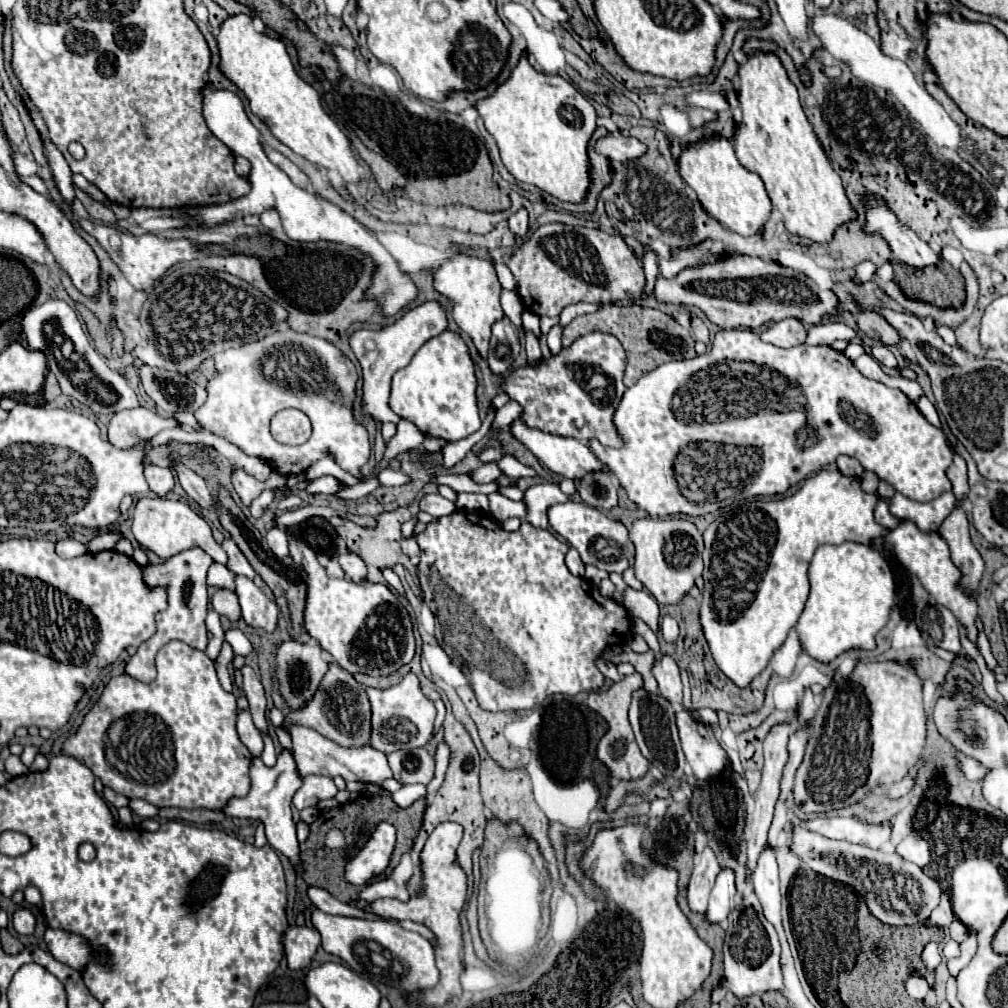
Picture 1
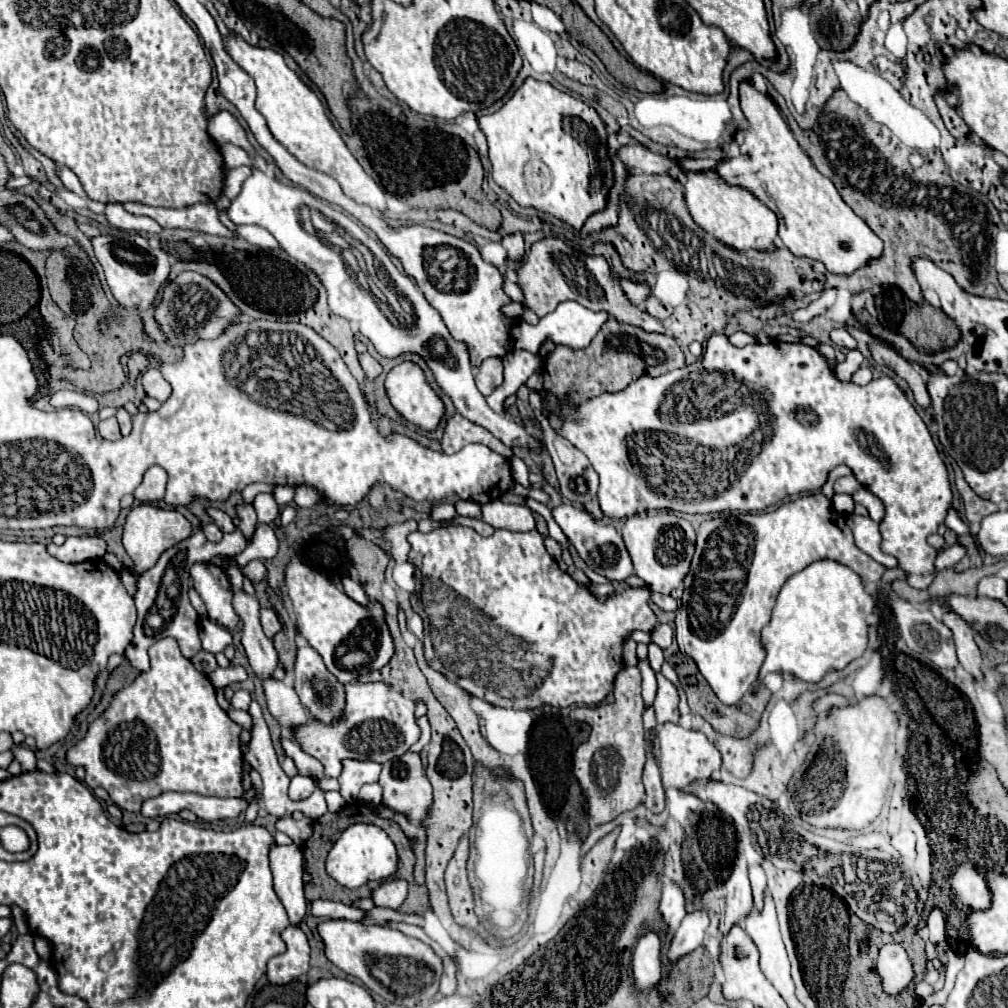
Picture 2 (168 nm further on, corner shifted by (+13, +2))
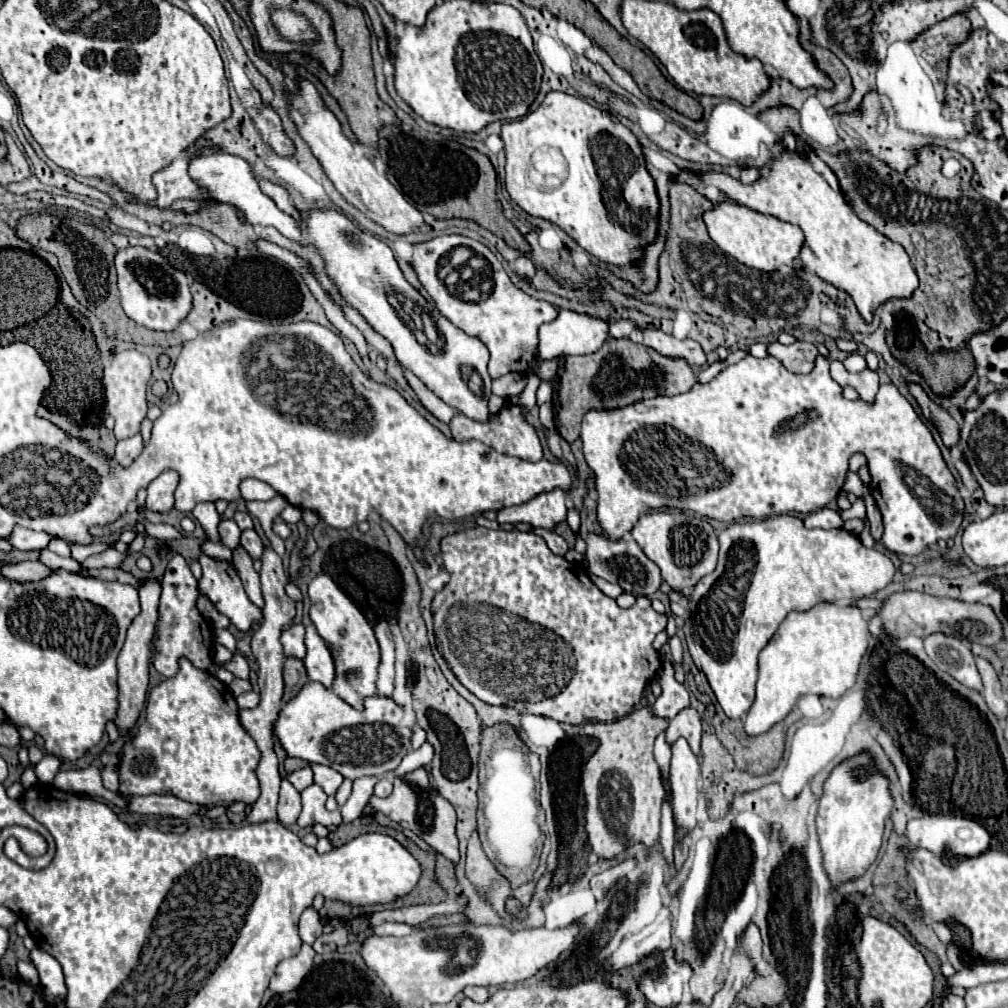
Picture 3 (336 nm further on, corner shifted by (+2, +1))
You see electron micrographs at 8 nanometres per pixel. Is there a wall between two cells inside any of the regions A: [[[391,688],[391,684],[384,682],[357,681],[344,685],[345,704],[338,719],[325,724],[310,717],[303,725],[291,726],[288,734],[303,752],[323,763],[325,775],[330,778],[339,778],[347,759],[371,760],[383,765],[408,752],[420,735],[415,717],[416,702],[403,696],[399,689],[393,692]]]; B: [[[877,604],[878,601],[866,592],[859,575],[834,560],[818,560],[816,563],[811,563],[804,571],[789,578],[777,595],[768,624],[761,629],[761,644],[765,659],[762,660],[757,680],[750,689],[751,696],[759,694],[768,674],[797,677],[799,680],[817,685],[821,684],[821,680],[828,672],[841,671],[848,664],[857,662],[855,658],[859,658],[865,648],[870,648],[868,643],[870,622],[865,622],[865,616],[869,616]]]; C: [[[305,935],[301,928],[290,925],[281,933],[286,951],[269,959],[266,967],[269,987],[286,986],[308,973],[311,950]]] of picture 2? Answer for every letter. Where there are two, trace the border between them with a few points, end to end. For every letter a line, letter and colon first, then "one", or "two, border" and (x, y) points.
A: one
B: one
C: one

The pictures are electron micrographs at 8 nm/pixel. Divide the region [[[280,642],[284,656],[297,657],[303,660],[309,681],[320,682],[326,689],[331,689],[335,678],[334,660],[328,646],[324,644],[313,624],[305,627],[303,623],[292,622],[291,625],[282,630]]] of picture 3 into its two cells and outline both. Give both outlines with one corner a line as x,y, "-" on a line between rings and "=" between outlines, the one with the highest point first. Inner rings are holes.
292,622
282,630
280,642
284,656
297,657
303,660
306,655
305,626
303,623
=
313,624
305,627
305,647
303,663
309,681
320,682
326,689
331,689
335,678
334,660

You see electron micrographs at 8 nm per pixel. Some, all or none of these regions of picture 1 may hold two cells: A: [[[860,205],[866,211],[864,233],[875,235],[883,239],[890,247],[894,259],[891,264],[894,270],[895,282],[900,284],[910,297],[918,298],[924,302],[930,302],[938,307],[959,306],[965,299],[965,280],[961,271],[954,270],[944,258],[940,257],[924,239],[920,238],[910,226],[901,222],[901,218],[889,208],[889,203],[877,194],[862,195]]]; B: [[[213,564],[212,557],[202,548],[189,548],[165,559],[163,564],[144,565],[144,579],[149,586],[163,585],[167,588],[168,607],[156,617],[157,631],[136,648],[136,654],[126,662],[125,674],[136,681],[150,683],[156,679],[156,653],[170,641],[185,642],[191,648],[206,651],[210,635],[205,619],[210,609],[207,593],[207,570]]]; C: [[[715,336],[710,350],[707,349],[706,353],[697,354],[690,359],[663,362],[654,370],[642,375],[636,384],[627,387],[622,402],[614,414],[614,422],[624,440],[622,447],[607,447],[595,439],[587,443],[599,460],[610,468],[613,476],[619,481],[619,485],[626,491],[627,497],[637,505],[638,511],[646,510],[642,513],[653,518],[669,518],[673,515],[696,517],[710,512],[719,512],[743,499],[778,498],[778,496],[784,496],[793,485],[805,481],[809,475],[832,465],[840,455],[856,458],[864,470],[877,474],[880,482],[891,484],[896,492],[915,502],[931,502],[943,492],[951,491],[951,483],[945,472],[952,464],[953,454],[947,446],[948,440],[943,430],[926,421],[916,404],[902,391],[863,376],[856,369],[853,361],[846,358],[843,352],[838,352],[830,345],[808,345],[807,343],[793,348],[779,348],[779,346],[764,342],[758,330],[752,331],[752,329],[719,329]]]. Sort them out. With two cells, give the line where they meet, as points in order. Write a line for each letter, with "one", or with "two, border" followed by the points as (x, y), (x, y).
A: two, border (939, 256), (936, 264), (928, 264), (924, 267), (914, 267), (897, 258), (894, 259)
B: one
C: one

